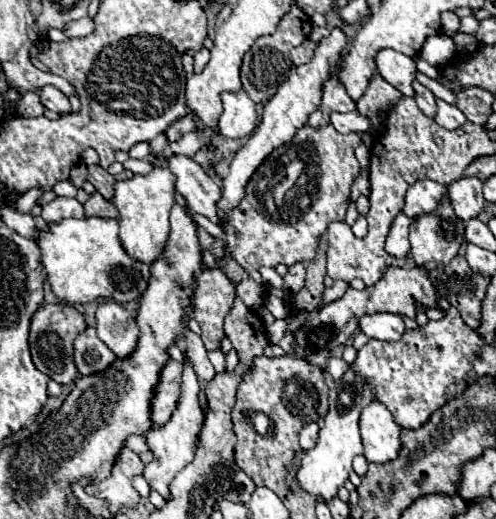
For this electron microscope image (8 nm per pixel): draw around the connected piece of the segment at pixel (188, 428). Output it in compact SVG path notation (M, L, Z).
M186 349L182 353L184 353L184 359L182 359L184 369L182 369L178 407L176 407L172 419L164 427L160 427L160 431L148 431L148 433L144 433L146 443L148 443L148 447L152 447L152 453L154 453L154 461L146 463L146 467L144 467L144 479L164 499L168 499L168 485L172 483L174 475L178 471L182 471L182 467L186 467L186 463L190 463L190 459L194 459L196 437L198 437L198 431L202 429L202 423L204 423L204 413L202 413L200 405L198 405L200 387L198 387L198 381L196 381L196 373L192 369L192 363L190 363L190 357L188 357Z

